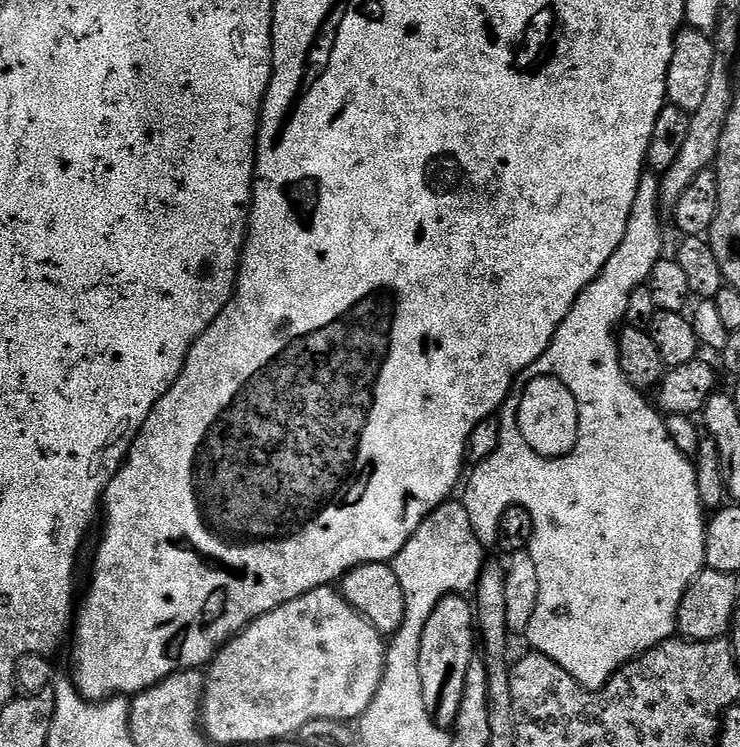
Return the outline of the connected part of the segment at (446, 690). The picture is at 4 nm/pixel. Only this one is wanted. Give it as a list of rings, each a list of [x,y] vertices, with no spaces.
[[[463,595],[447,596],[438,602],[426,630],[422,630],[422,650],[418,654],[418,674],[422,678],[422,698],[434,723],[451,729],[462,707],[462,690],[466,687],[466,670],[474,658],[472,647],[477,647],[478,633],[474,627],[474,608]]]

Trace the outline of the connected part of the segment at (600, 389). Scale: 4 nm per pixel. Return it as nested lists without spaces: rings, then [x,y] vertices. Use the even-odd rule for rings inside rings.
[[[645,170],[640,175],[638,194],[634,194],[634,206],[630,210],[630,218],[626,222],[626,234],[622,234],[622,242],[618,242],[618,250],[614,250],[614,254],[610,254],[606,266],[602,266],[600,273],[576,295],[576,301],[570,310],[570,314],[566,314],[562,326],[558,326],[558,330],[548,347],[552,352],[552,358],[538,358],[536,360],[552,364],[552,380],[562,382],[564,390],[574,400],[576,414],[574,414],[574,435],[570,440],[572,448],[566,449],[561,456],[543,456],[535,448],[535,443],[522,442],[520,438],[514,440],[514,445],[498,444],[498,450],[502,450],[504,454],[498,454],[498,450],[494,450],[494,454],[490,454],[490,458],[486,458],[471,469],[471,472],[473,471],[472,477],[470,477],[470,472],[467,477],[467,480],[469,479],[468,489],[465,490],[464,497],[462,497],[466,514],[470,514],[470,518],[474,522],[480,522],[476,524],[476,534],[481,538],[489,538],[488,536],[496,538],[499,534],[499,526],[496,522],[482,524],[480,520],[488,520],[491,516],[499,518],[505,514],[506,510],[510,510],[512,505],[524,507],[532,516],[533,538],[530,551],[538,566],[538,606],[534,606],[534,618],[530,618],[526,639],[532,643],[531,647],[535,651],[542,653],[554,662],[558,662],[558,666],[562,666],[562,670],[566,670],[566,674],[570,674],[570,678],[577,680],[583,688],[593,690],[604,688],[608,679],[624,665],[629,664],[632,660],[637,660],[639,656],[646,654],[654,646],[673,639],[677,635],[676,620],[683,596],[694,582],[694,578],[698,578],[698,574],[704,571],[706,567],[704,563],[706,534],[708,533],[706,509],[698,498],[695,463],[689,457],[684,456],[682,450],[678,450],[678,446],[674,446],[674,442],[664,425],[665,417],[651,403],[648,405],[644,401],[645,393],[629,382],[626,374],[622,374],[622,366],[620,365],[618,329],[625,323],[624,315],[626,314],[626,306],[630,303],[630,294],[647,285],[654,266],[665,255],[664,236],[660,233],[660,211],[662,211],[660,181],[661,177],[651,170]]]

